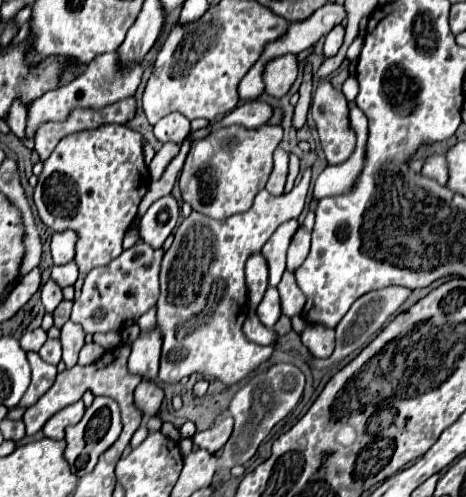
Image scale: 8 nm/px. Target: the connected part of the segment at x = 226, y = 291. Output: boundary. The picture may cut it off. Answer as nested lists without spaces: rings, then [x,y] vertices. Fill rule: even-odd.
[[[307,169],[295,187],[281,195],[271,197],[265,189],[257,193],[253,205],[249,211],[227,217],[223,221],[205,217],[201,213],[191,213],[183,219],[179,229],[175,231],[175,241],[167,249],[161,265],[161,295],[157,301],[157,327],[163,337],[163,351],[161,351],[161,369],[159,379],[165,383],[179,383],[183,377],[189,377],[191,373],[203,373],[213,375],[223,385],[235,385],[243,381],[247,375],[251,375],[261,363],[269,361],[273,355],[273,347],[259,347],[243,337],[243,321],[247,319],[247,287],[245,287],[245,263],[251,255],[259,253],[265,241],[273,235],[273,231],[287,219],[299,217],[305,207],[305,197],[309,189],[311,169]]]

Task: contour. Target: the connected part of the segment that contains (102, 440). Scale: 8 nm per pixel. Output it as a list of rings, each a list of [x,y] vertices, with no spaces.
[[[95,397],[95,401],[91,403],[91,407],[85,411],[83,419],[77,425],[67,427],[67,449],[65,449],[65,459],[71,465],[71,471],[77,477],[83,477],[87,473],[91,473],[97,465],[99,455],[113,443],[117,441],[119,433],[121,433],[121,419],[119,419],[119,407],[111,397]]]

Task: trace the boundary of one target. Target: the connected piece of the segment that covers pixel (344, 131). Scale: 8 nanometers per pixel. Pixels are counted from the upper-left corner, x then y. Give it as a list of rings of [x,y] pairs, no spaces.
[[[323,81],[313,95],[311,115],[317,125],[321,149],[329,165],[343,163],[355,151],[355,131],[349,121],[347,99],[341,91],[335,91],[329,81]]]

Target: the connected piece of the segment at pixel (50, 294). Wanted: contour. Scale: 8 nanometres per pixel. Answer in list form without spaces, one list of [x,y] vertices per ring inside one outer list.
[[[49,279],[49,281],[43,285],[43,289],[41,289],[41,301],[43,301],[45,311],[51,313],[51,311],[61,303],[61,299],[63,299],[61,287],[59,287],[55,281]]]

